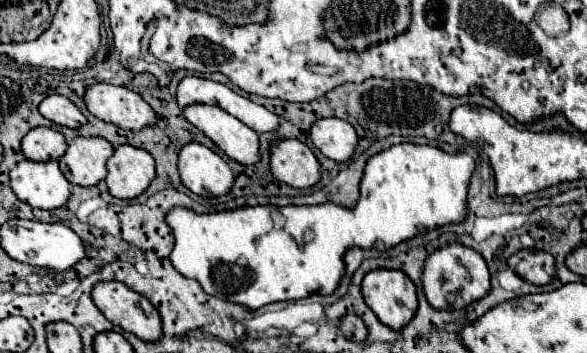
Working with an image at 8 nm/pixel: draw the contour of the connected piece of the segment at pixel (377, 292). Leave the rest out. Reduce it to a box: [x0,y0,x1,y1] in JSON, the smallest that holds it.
[361,270,417,330]

